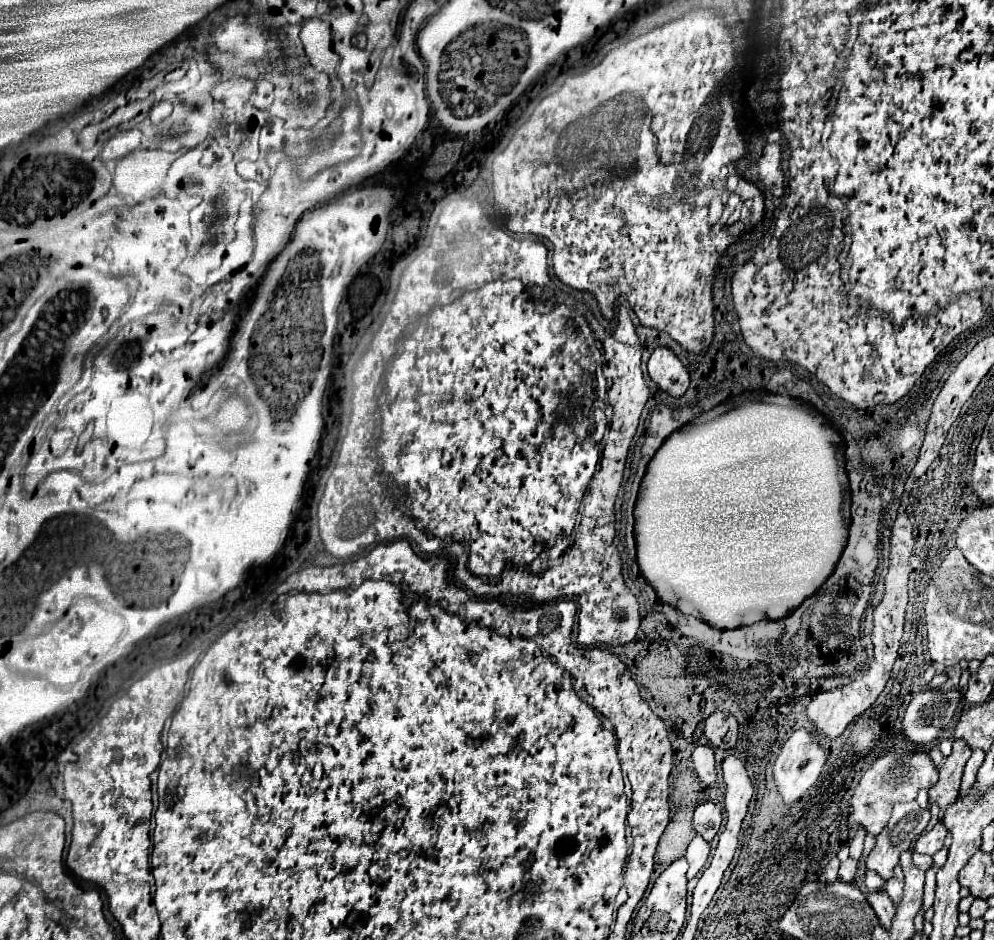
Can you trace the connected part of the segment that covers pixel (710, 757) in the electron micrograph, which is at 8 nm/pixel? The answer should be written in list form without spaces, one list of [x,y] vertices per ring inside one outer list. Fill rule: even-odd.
[[[696,747],[692,757],[694,757],[694,769],[698,777],[706,785],[712,785],[716,781],[716,759],[712,747]]]

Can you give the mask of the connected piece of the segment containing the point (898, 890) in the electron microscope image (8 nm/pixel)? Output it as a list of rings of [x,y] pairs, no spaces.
[[[896,867],[894,869],[894,879],[886,881],[886,893],[890,895],[894,905],[898,905],[902,901],[902,889],[904,889],[904,875],[902,875],[902,869]]]

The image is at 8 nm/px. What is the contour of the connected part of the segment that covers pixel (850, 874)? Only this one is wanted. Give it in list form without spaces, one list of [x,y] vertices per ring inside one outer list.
[[[848,859],[848,861],[844,861],[844,863],[840,865],[838,877],[840,877],[842,881],[846,881],[846,883],[852,883],[852,879],[854,879],[854,875],[856,875],[856,869],[858,869],[858,861],[856,861],[856,859]]]

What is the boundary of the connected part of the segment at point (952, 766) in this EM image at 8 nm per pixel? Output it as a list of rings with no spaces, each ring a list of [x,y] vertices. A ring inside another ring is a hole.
[[[954,743],[952,755],[944,759],[944,765],[940,769],[940,779],[938,783],[928,791],[928,801],[930,805],[938,805],[940,813],[938,819],[944,817],[944,811],[948,805],[952,805],[958,799],[958,789],[960,789],[960,779],[966,761],[970,759],[972,751],[964,743]]]

